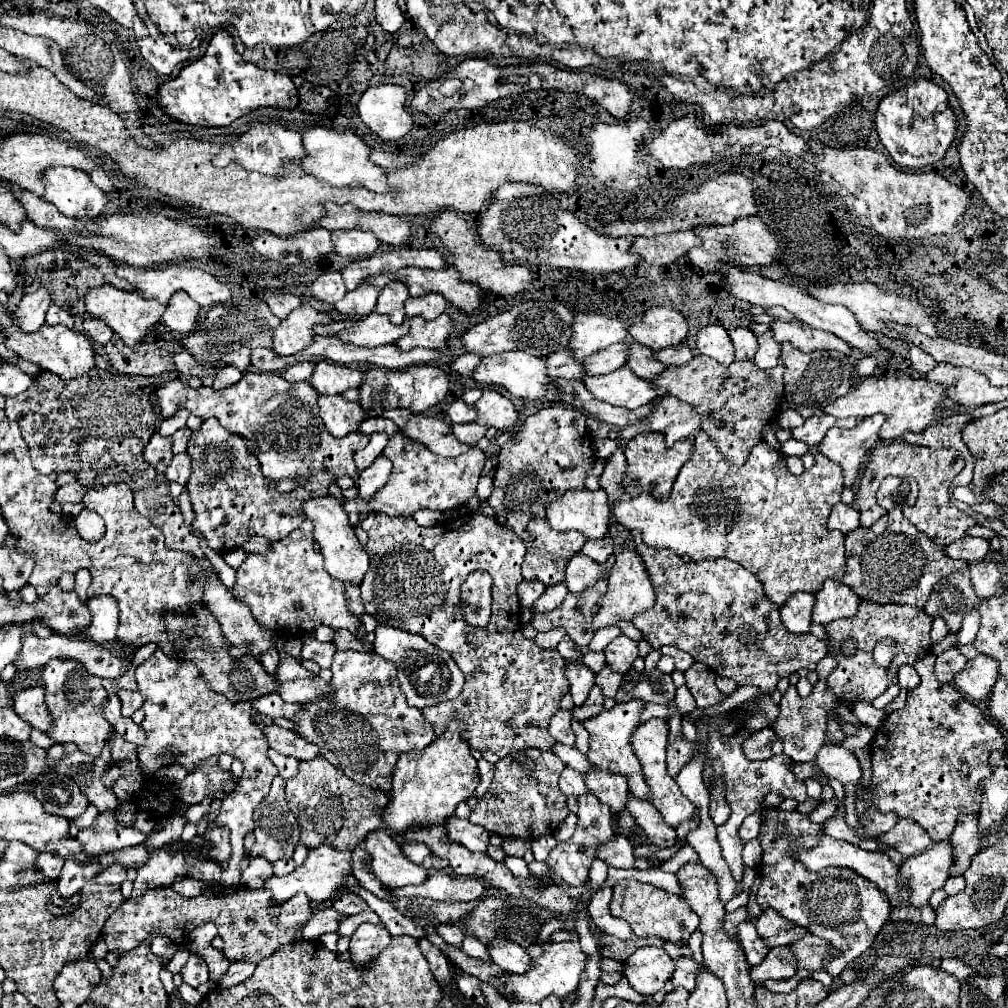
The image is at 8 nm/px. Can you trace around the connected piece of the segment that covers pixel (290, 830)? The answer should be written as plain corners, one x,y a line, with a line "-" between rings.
280,776
274,778
268,796
254,810
254,836
256,836
256,842
250,850
250,854
252,856
262,856
268,862
276,862
280,858
292,858
294,848
300,842
300,826
298,826
298,820
294,818
288,802
286,802
284,780

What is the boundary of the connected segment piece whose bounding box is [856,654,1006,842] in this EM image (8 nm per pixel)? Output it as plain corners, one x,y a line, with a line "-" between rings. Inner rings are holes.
928,654
914,664
920,676
918,688
908,692
906,706
902,710
888,714
884,724
876,732
876,738
870,744
874,770
870,798
860,798
856,808
860,818
870,808
876,808
882,814
896,812
900,818
910,818
922,824
922,828
930,834
932,840
942,842
950,838
950,832
954,830
960,814
980,812
980,788
982,780
990,776
990,752
1006,750
1006,738
980,714
980,710
974,704
966,702
954,686
936,680
934,660
936,656

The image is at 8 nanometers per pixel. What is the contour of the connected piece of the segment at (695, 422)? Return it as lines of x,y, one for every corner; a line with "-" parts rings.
662,394
652,402
652,412
634,424
628,424
620,430
620,440
630,440
642,432
662,432
666,436
666,444
674,444
682,438
688,438
700,430
698,412
686,402
670,394

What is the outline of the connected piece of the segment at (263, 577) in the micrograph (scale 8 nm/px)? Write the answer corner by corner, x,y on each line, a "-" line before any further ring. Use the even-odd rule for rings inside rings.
300,524
286,540
272,542
266,554
248,554
236,570
232,594
248,604
256,622
268,630
302,636
324,624
334,630
346,628
366,638
362,622
346,608
344,584
332,578
324,568
324,556
316,550
312,524

